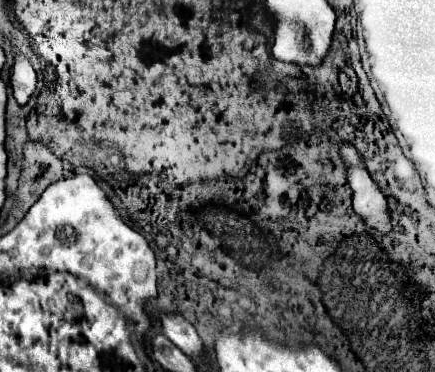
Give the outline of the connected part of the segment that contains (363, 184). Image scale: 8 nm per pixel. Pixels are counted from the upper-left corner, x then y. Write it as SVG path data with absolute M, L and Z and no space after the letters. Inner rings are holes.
M351 144L341 146L341 156L347 164L347 180L353 188L353 208L363 220L377 228L381 234L391 230L389 216L387 216L387 200L379 192L377 184L369 176L367 168L363 166L361 158L357 156L357 150Z

